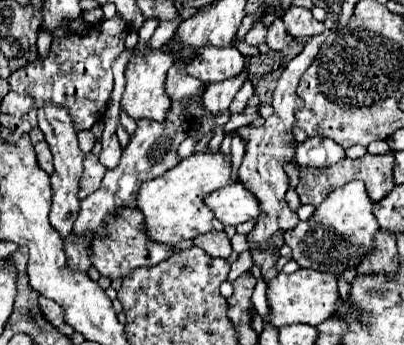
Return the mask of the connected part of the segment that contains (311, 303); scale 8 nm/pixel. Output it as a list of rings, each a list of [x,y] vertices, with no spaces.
[[[299,269],[291,275],[279,273],[275,281],[271,281],[267,289],[267,301],[271,307],[271,325],[283,327],[283,325],[293,325],[293,323],[303,323],[303,321],[315,321],[307,325],[321,325],[323,321],[335,317],[339,311],[339,291],[337,291],[337,277],[331,273],[321,273],[313,269]]]

